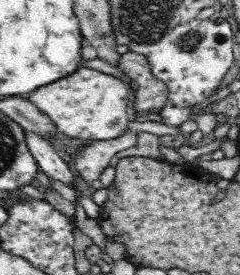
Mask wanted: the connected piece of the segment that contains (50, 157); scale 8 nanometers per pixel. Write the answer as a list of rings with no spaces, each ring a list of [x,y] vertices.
[[[26,132],[25,144],[35,158],[37,165],[49,178],[61,181],[70,187],[75,183],[75,177],[67,163],[57,155],[52,143],[35,132]]]

